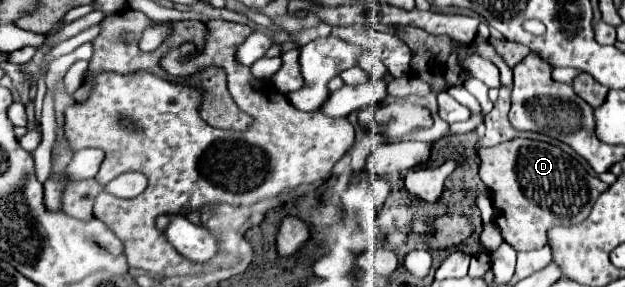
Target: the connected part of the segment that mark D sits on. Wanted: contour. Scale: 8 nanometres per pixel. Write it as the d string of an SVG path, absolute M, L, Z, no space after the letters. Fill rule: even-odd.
M515 138L509 142L497 144L493 148L479 145L477 150L481 158L479 178L491 190L491 198L493 198L493 222L499 226L503 240L515 250L539 250L547 244L547 228L573 226L583 222L589 216L597 196L607 188L607 184L601 182L595 176L595 172L585 166L581 158L561 150L561 146Z

